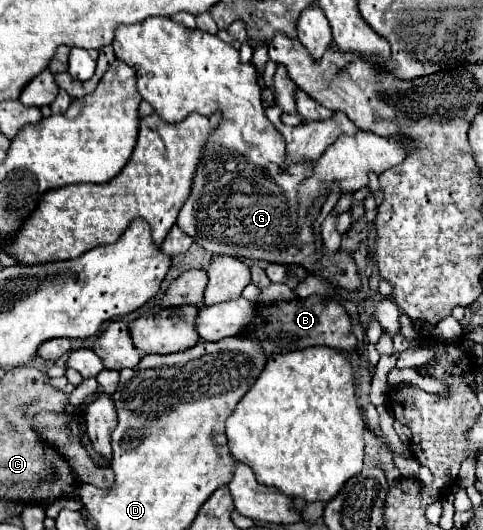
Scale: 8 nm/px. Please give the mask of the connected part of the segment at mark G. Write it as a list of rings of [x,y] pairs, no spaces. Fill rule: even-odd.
[[[169,18],[119,26],[113,48],[119,60],[135,66],[139,94],[165,122],[183,122],[191,112],[221,112],[221,140],[217,146],[207,146],[207,156],[199,160],[191,194],[177,218],[185,234],[213,256],[231,254],[243,260],[297,264],[311,274],[319,270],[333,286],[359,292],[361,278],[351,254],[325,254],[325,248],[321,248],[317,256],[313,222],[327,194],[315,200],[305,220],[297,214],[297,190],[303,178],[313,174],[315,162],[285,162],[285,140],[263,112],[261,86],[253,64],[241,64],[239,52],[217,36],[187,30]],[[205,164],[211,164],[211,172],[203,170]]]

